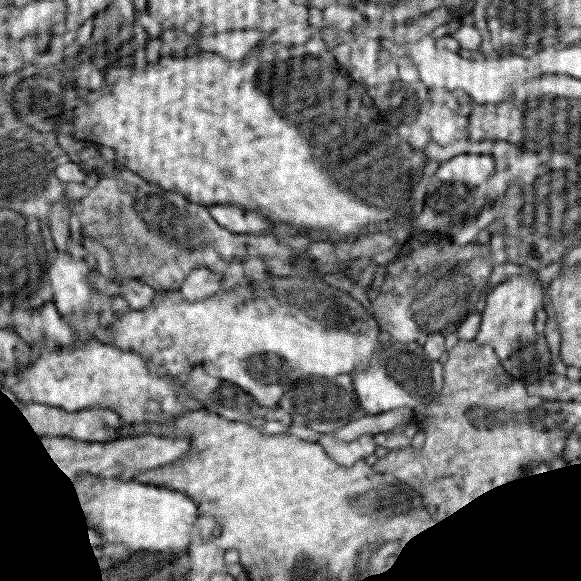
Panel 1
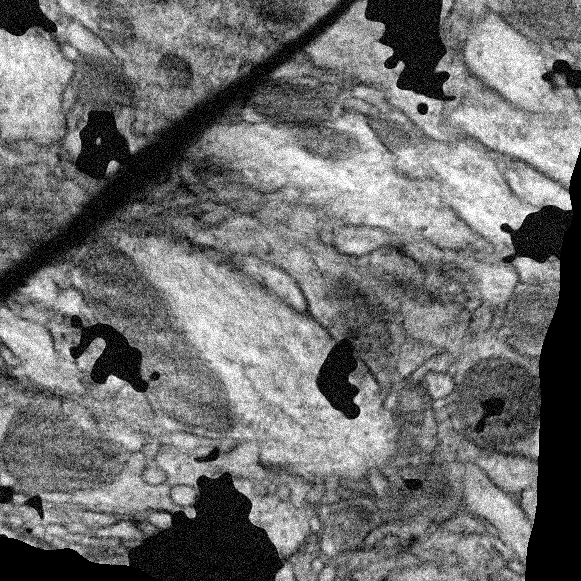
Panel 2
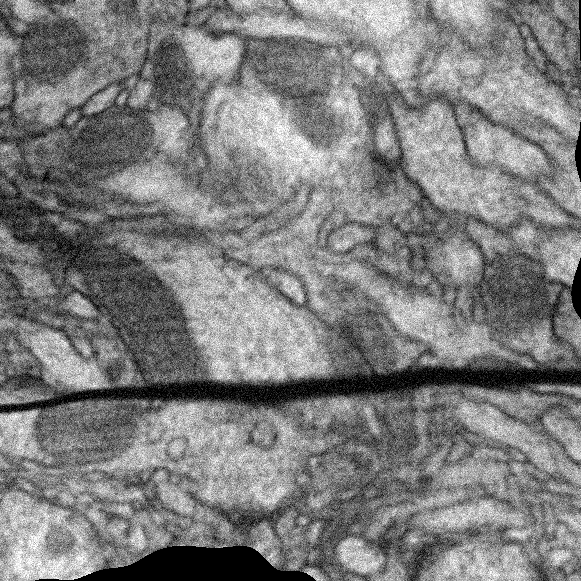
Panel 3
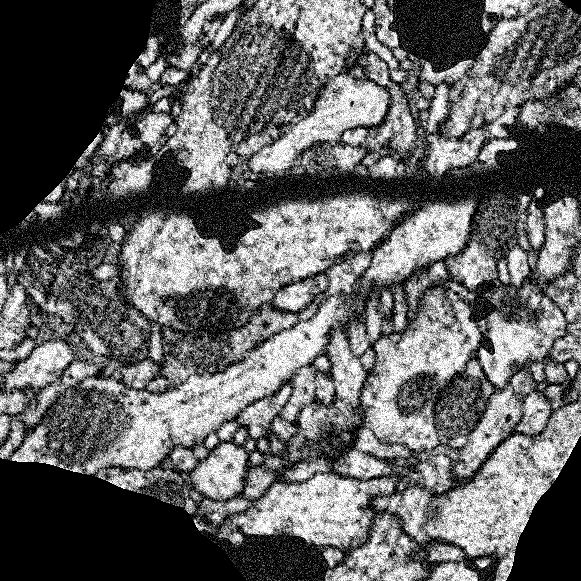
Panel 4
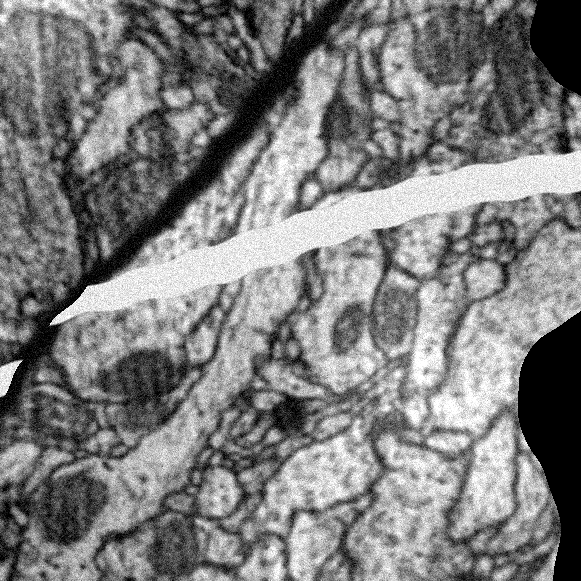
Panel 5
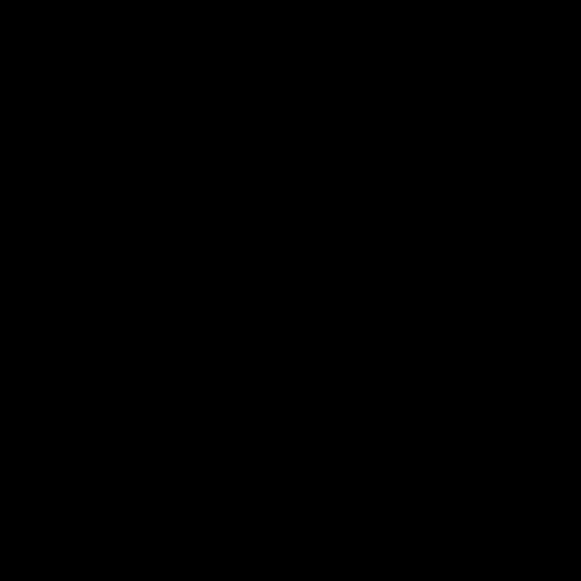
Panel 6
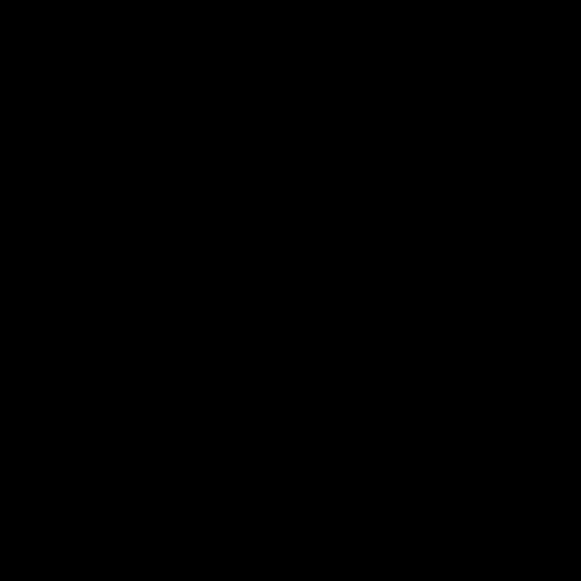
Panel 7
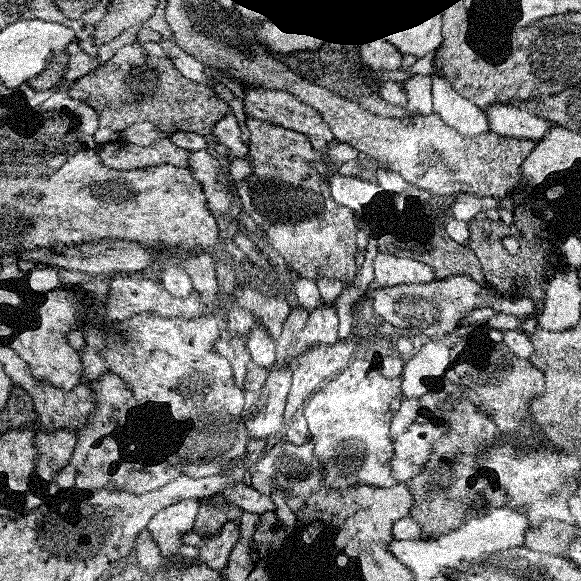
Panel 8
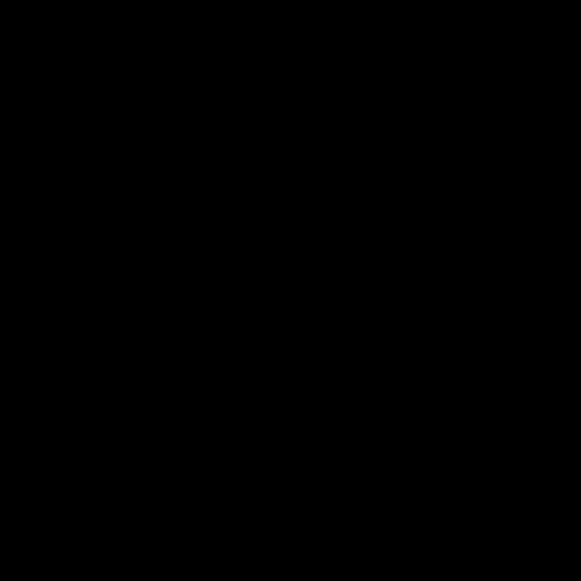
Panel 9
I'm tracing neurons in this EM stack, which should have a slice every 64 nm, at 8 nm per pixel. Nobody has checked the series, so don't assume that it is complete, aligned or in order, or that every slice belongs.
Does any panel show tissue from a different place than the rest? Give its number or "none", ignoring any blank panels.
8

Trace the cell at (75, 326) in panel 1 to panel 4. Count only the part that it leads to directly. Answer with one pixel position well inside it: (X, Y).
(257, 479)

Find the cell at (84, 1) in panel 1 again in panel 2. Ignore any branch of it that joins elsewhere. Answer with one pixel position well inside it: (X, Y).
(368, 567)

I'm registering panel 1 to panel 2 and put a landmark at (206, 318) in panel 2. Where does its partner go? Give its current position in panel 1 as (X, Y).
(292, 168)

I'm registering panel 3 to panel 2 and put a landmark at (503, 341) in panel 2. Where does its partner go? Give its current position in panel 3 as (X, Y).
(489, 338)

